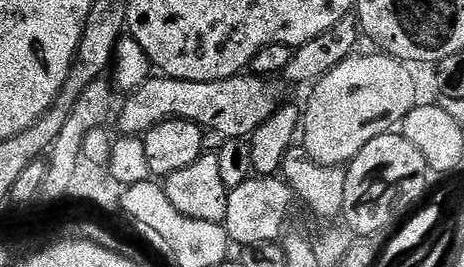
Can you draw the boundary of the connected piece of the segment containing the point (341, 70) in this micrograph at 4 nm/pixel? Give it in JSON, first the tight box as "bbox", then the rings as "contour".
{"bbox":[301,51,420,167],"contour":[[[386,51],[378,52],[379,53],[360,52],[358,55],[353,55],[349,59],[342,61],[337,67],[333,67],[333,71],[329,71],[325,74],[325,76],[314,82],[312,89],[315,90],[312,91],[311,98],[307,101],[307,109],[305,105],[305,112],[301,117],[301,141],[304,141],[302,144],[305,146],[307,156],[313,158],[313,160],[317,163],[321,163],[322,165],[337,165],[340,167],[346,166],[352,159],[355,158],[355,156],[359,154],[361,147],[365,147],[365,143],[369,143],[369,139],[373,139],[377,135],[385,135],[386,133],[392,132],[392,130],[396,127],[402,126],[403,120],[405,120],[409,115],[409,111],[414,109],[417,102],[420,100],[419,81],[415,78],[414,71],[411,70],[414,68],[412,68],[408,62],[400,58],[393,57]]]}

